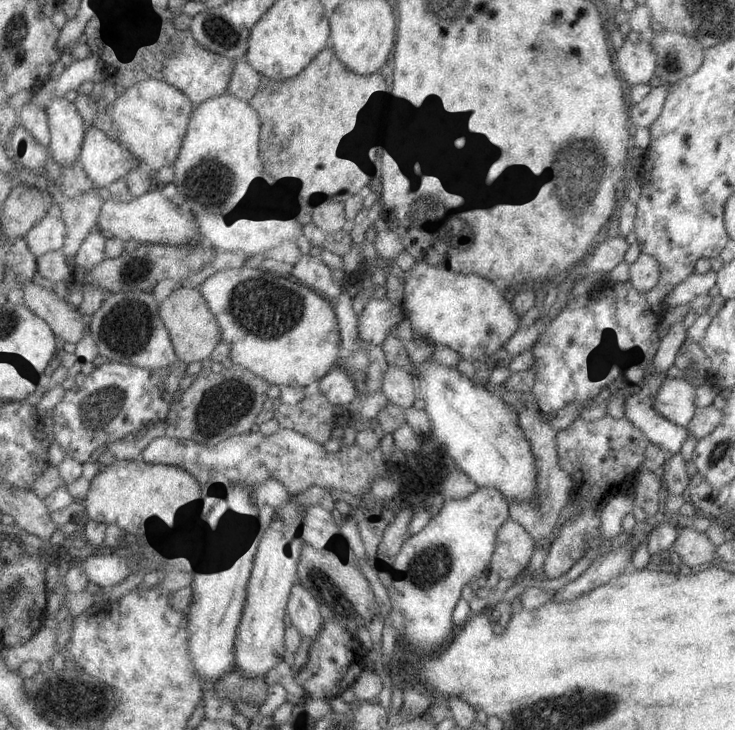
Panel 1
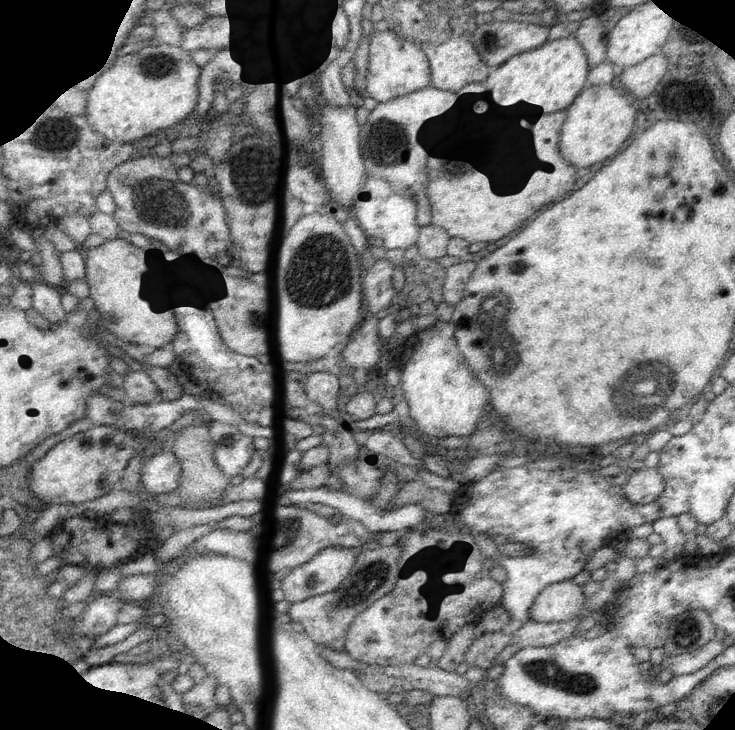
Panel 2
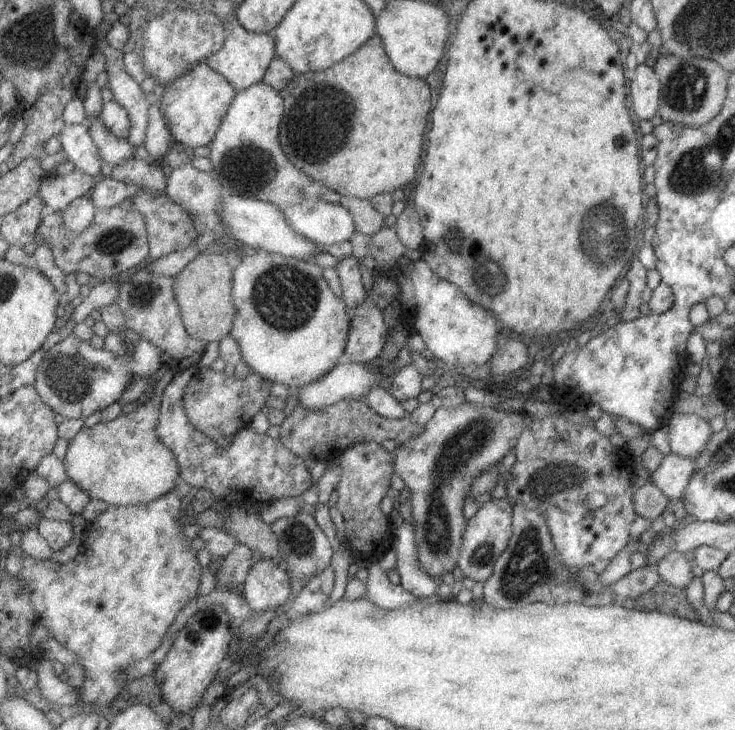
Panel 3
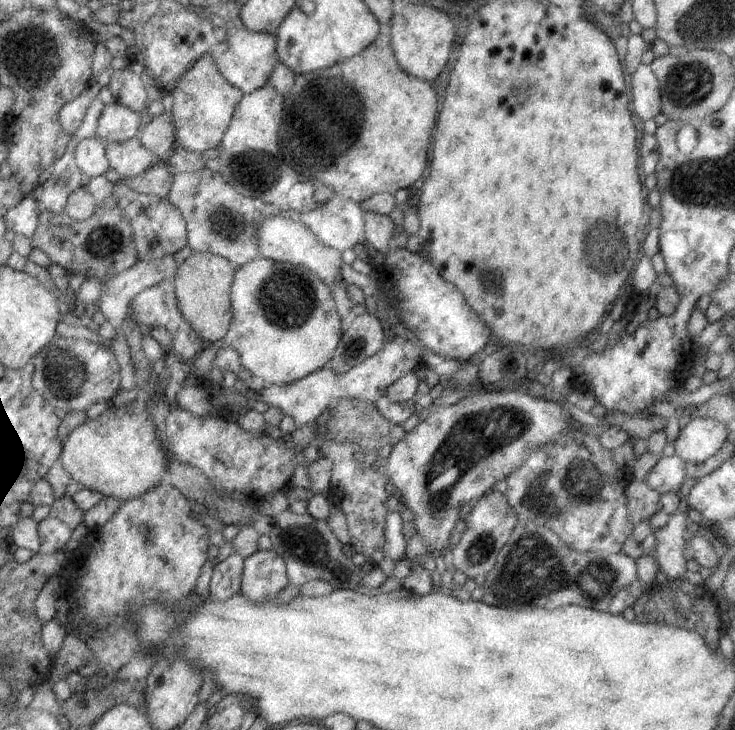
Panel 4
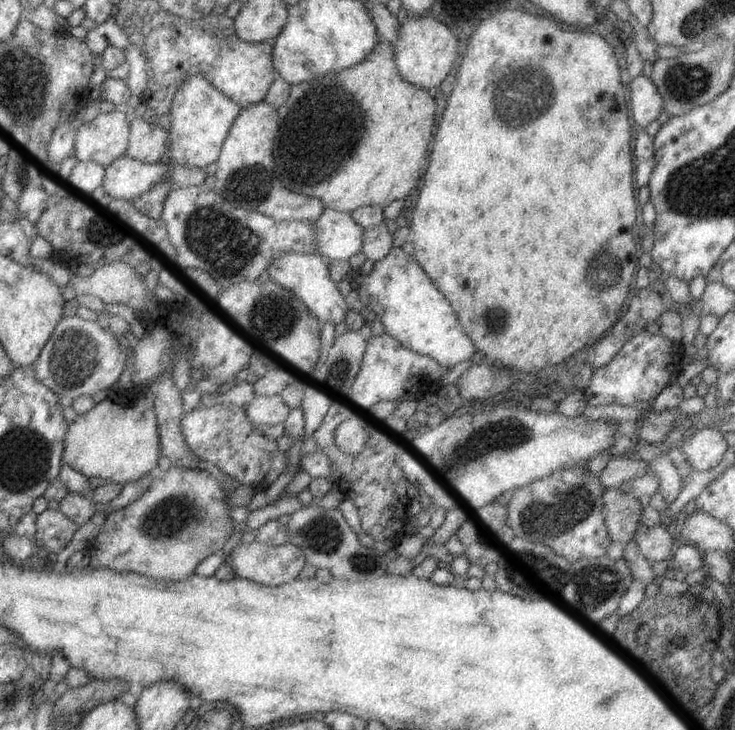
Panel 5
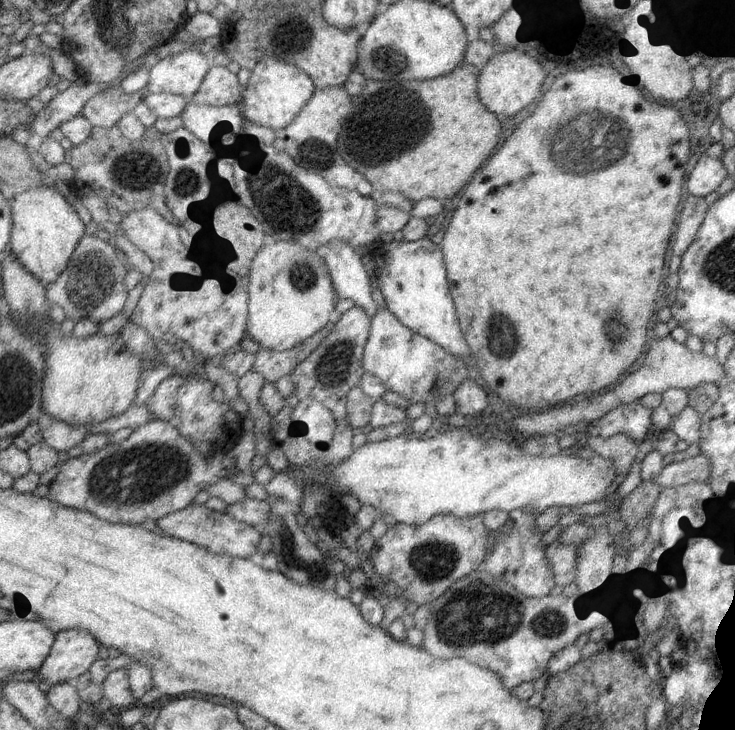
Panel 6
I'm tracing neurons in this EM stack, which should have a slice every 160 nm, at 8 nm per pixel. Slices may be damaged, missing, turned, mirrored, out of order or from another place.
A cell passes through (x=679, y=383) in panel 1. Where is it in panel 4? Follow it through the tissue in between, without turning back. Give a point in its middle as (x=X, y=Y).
(x=700, y=438)

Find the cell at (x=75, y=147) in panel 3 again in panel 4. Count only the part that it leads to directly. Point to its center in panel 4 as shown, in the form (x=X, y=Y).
(x=93, y=156)

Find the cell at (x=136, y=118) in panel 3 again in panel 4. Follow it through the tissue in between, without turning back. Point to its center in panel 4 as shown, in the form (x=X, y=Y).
(x=128, y=88)

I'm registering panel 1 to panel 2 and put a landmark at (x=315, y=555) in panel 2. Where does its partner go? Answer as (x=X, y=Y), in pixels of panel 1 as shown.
(x=487, y=535)

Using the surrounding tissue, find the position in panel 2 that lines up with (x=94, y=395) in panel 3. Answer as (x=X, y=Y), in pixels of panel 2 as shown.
(x=155, y=220)

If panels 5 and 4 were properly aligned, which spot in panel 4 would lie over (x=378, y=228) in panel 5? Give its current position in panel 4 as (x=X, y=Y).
(x=387, y=217)

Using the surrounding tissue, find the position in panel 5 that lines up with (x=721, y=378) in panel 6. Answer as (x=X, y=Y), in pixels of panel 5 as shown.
(x=720, y=303)

